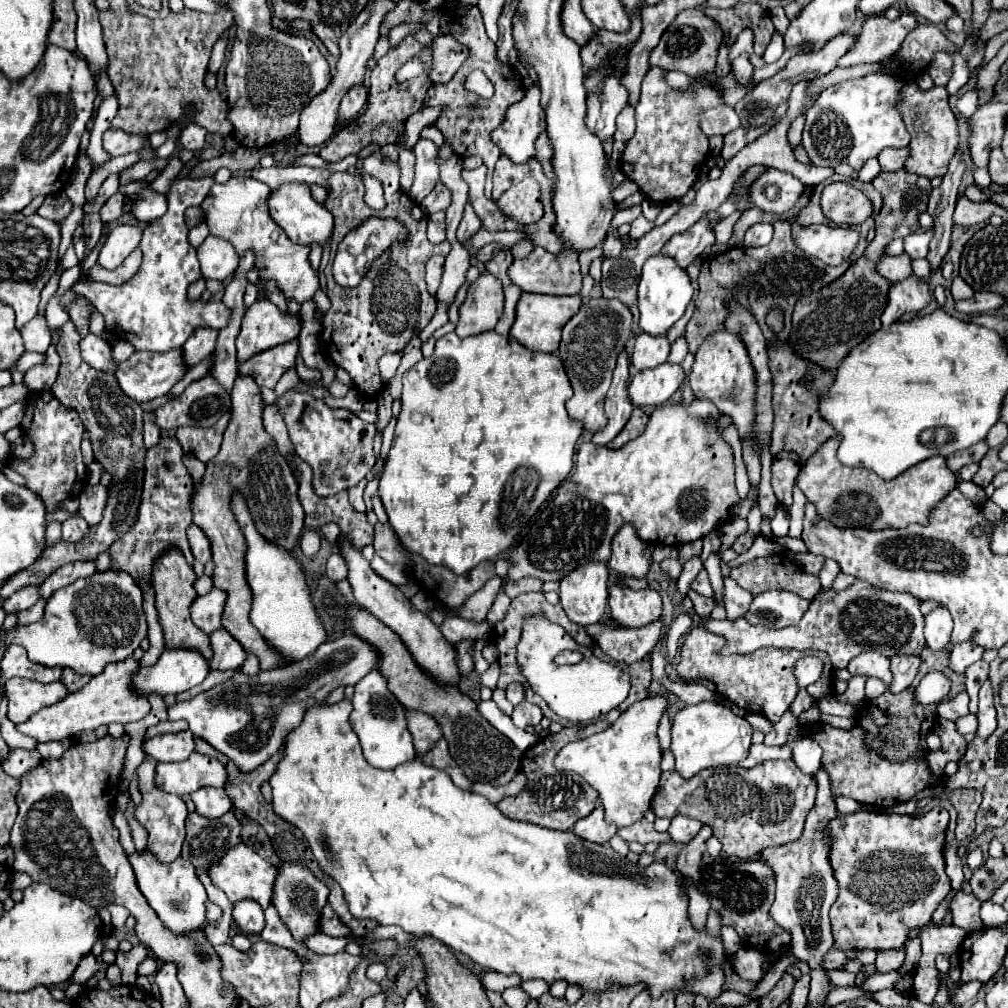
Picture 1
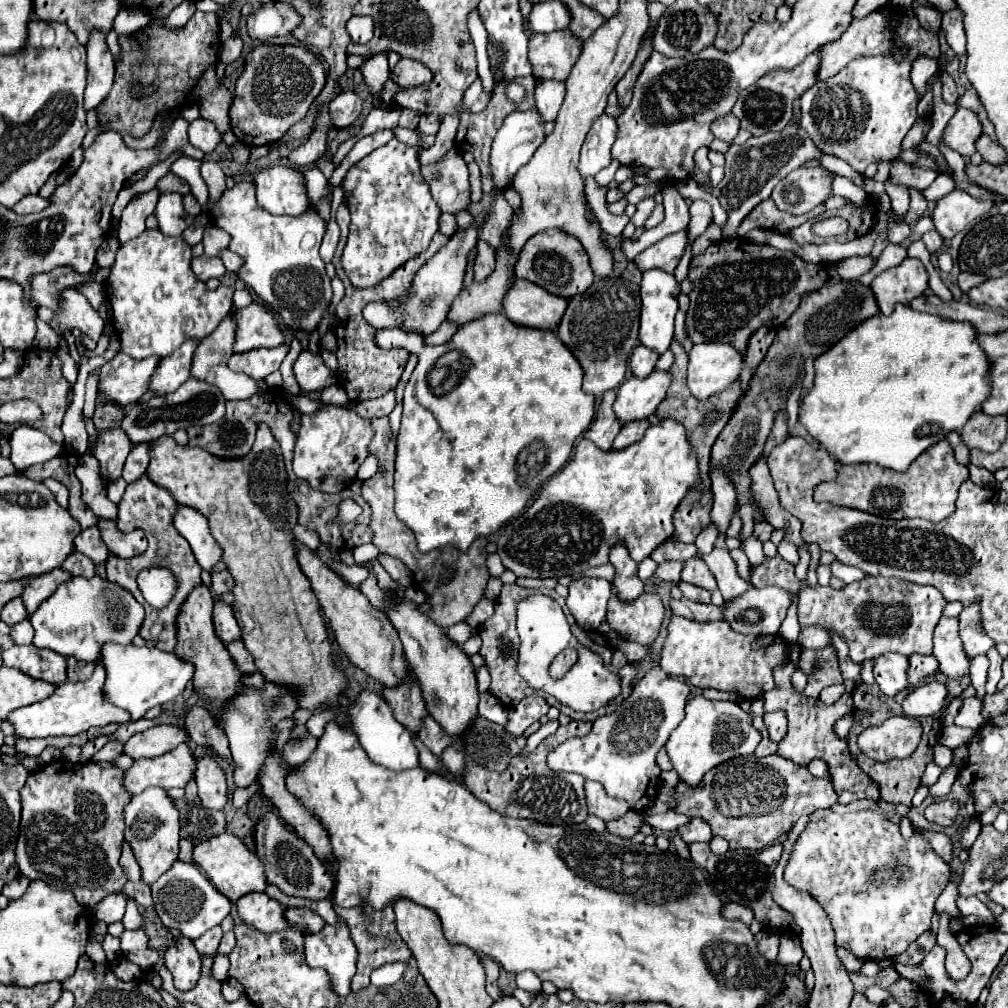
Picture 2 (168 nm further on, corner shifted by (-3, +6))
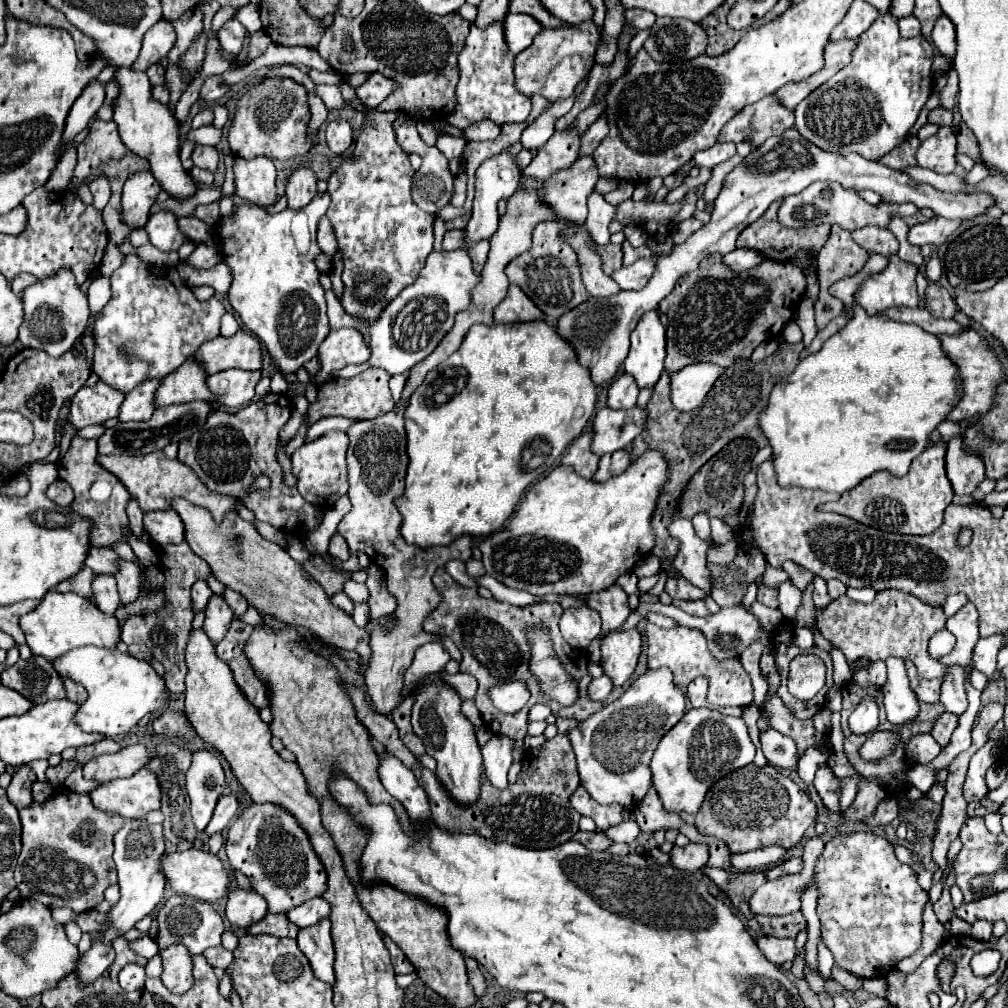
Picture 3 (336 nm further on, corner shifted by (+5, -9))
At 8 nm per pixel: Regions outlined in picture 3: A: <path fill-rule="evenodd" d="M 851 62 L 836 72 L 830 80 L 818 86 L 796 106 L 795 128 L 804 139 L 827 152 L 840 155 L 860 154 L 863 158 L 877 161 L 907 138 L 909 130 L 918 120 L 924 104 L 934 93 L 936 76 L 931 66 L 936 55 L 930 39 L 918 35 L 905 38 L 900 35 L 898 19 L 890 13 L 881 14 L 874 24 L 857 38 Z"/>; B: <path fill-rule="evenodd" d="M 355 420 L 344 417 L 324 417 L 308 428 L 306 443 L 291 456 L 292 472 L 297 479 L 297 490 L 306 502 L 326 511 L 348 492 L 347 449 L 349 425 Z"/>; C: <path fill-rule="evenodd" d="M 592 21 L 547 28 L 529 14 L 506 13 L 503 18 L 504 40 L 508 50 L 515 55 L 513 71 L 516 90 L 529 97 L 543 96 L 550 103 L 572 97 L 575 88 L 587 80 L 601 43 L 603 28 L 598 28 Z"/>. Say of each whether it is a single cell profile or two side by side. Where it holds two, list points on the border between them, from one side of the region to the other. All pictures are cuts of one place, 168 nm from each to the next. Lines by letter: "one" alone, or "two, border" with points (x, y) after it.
A: one
B: two, border (345, 432), (342, 430), (330, 430), (306, 443)
C: two, border (542, 27), (531, 43), (514, 54)

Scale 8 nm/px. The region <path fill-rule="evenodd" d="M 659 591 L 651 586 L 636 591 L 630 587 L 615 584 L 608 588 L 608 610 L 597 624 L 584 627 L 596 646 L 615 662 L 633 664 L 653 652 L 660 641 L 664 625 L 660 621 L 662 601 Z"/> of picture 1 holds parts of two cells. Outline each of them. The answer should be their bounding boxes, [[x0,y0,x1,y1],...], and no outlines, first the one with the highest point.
[[607,584,661,628],[584,613,665,664]]

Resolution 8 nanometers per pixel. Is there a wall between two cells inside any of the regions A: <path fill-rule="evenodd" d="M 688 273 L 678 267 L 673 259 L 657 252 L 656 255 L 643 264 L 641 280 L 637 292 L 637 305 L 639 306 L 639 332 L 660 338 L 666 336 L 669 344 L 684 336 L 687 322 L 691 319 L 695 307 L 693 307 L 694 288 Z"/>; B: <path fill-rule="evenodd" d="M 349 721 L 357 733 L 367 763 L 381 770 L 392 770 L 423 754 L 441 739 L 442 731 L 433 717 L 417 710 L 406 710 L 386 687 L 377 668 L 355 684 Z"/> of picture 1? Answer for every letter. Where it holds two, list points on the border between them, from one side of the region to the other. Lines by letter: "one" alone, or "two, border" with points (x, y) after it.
A: two, border (691, 301), (682, 315), (666, 331), (666, 335)
B: two, border (405, 709), (406, 727), (412, 738), (414, 750), (417, 753)

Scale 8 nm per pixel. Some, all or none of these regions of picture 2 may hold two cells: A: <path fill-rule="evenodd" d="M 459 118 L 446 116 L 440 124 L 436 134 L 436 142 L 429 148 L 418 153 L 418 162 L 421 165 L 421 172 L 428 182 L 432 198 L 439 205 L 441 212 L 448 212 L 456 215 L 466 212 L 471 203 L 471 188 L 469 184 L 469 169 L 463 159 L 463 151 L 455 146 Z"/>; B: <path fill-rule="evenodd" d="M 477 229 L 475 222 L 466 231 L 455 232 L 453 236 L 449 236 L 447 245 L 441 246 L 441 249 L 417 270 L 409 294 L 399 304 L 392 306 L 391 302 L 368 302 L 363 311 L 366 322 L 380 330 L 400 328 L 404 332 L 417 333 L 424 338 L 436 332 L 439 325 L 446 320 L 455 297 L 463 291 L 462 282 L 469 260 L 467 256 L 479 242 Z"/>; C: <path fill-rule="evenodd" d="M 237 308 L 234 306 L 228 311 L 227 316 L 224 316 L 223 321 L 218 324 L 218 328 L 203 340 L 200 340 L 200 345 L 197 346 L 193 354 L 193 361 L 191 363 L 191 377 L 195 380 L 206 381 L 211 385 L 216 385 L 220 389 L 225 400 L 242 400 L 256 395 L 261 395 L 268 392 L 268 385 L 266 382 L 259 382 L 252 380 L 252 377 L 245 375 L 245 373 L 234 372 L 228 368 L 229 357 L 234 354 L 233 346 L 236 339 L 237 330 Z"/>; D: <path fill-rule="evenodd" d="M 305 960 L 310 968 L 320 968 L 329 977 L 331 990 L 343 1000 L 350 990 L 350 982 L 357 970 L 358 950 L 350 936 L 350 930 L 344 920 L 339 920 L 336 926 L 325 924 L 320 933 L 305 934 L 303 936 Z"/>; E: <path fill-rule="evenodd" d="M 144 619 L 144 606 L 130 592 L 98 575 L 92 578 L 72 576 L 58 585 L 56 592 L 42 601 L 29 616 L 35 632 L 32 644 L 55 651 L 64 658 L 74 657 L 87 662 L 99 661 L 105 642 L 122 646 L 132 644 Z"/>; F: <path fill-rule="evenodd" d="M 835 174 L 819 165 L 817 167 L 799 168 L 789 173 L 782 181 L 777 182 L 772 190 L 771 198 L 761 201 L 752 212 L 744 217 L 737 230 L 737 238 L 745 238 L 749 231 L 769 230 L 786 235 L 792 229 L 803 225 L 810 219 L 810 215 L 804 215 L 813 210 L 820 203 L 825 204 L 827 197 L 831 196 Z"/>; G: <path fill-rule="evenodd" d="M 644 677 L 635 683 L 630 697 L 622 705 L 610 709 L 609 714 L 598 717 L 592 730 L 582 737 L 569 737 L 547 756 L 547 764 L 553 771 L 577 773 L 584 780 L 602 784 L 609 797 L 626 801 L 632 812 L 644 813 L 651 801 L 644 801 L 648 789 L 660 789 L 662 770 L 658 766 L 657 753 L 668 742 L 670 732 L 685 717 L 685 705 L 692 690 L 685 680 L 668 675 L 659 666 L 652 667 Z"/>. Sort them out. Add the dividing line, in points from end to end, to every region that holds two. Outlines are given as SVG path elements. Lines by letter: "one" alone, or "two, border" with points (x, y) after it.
A: two, border (455, 146), (437, 163), (421, 167)
B: one
C: one
D: one
E: one
F: two, border (771, 198), (781, 210), (788, 211), (791, 214), (803, 214)
G: one

